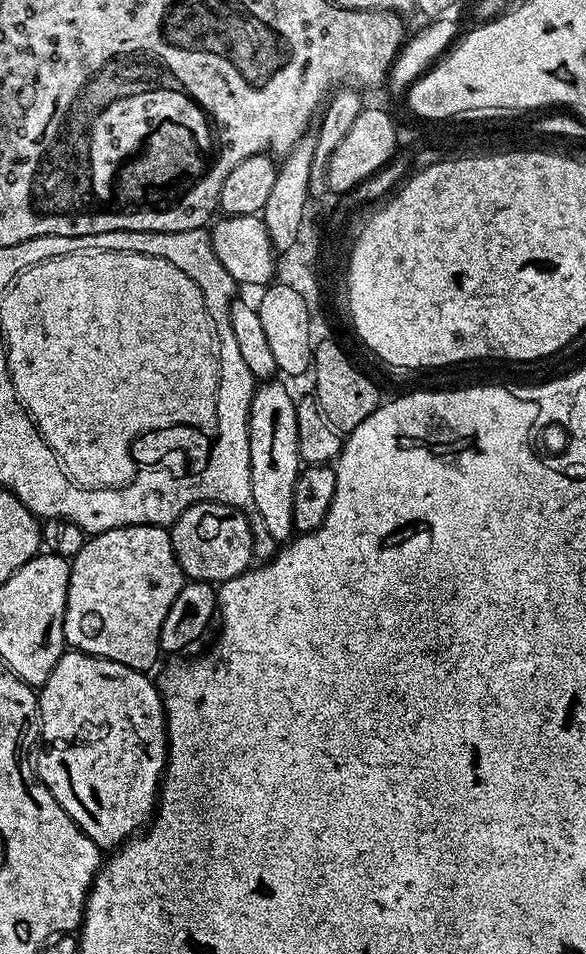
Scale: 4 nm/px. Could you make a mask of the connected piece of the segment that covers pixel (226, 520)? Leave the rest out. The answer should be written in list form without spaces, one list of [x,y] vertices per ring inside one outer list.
[[[203,500],[186,510],[170,525],[174,558],[188,580],[223,582],[249,571],[252,560],[252,521],[243,508]]]

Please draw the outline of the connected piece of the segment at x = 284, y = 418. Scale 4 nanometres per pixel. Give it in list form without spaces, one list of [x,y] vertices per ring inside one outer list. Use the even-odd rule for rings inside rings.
[[[280,378],[263,381],[253,391],[248,415],[248,437],[250,438],[250,486],[252,505],[255,513],[263,519],[269,539],[286,542],[293,537],[294,486],[300,477],[302,461],[298,450],[298,414],[296,413],[295,395],[288,393],[288,388]]]

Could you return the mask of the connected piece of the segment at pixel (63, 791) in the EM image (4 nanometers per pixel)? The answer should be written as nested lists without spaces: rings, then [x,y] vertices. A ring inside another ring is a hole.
[[[65,650],[58,658],[54,670],[50,670],[50,678],[46,678],[46,682],[38,688],[38,751],[34,756],[36,775],[50,790],[50,794],[54,794],[58,806],[62,806],[71,820],[102,850],[115,850],[125,840],[137,835],[149,823],[158,804],[160,781],[164,775],[164,765],[168,763],[168,724],[164,721],[164,702],[160,698],[159,687],[153,681],[151,684],[148,679],[145,673],[130,666],[122,666],[122,662]]]

